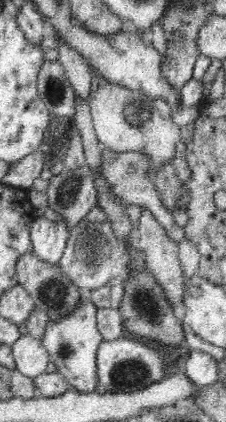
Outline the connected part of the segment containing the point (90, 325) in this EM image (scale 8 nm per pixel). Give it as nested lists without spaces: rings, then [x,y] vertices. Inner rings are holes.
[[[81,297],[80,300],[72,314],[56,321],[50,320],[41,342],[48,352],[49,360],[56,365],[58,373],[66,378],[70,388],[80,393],[96,393],[99,387],[97,351],[104,339],[99,332],[98,308],[90,298]]]

